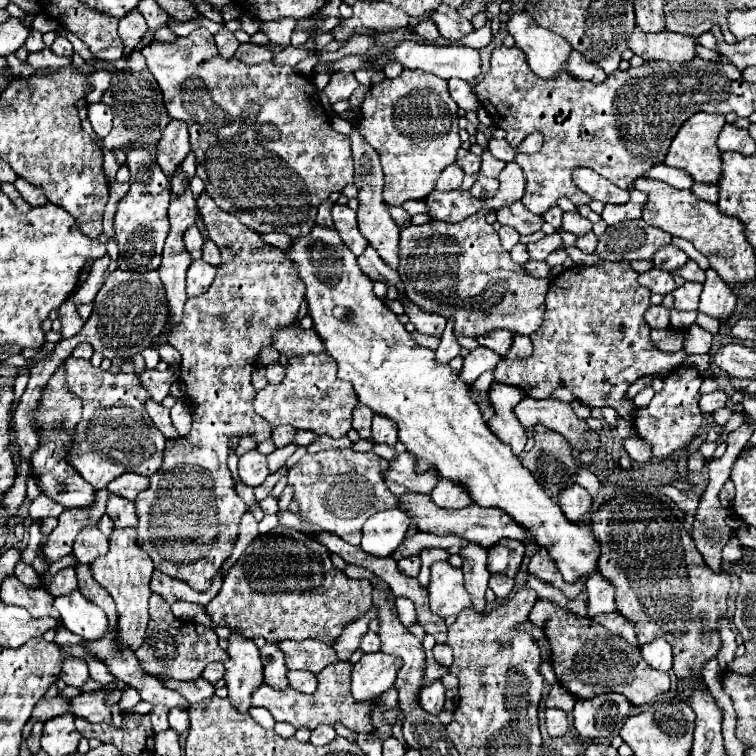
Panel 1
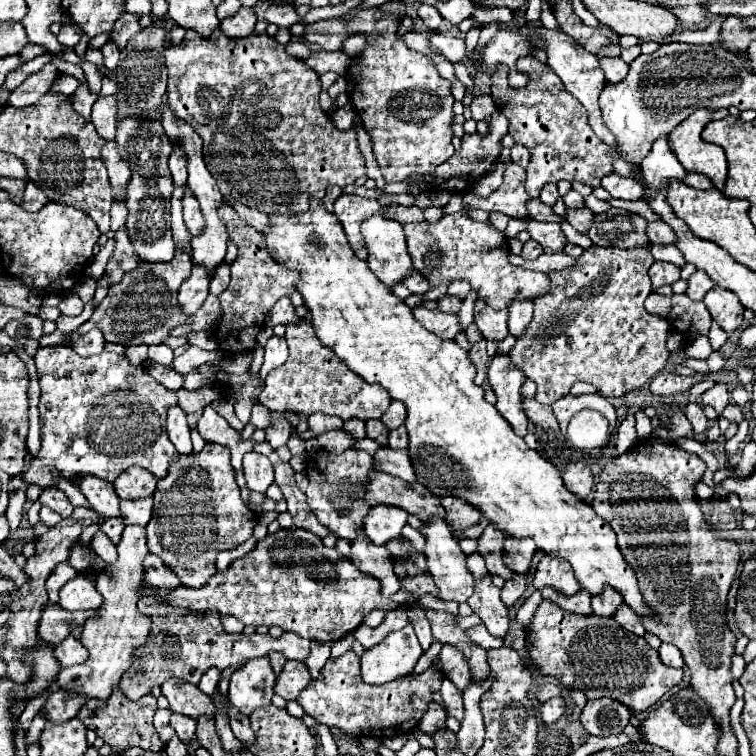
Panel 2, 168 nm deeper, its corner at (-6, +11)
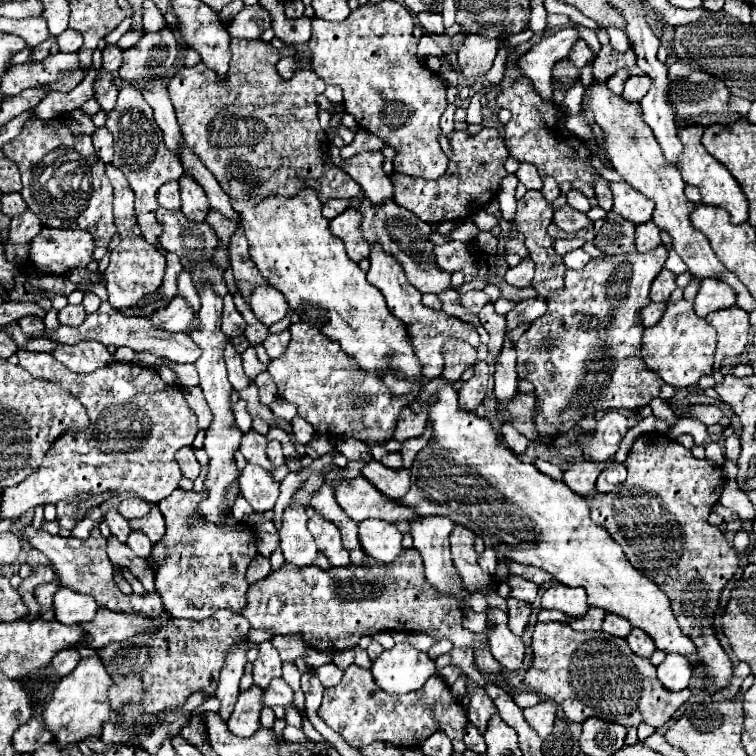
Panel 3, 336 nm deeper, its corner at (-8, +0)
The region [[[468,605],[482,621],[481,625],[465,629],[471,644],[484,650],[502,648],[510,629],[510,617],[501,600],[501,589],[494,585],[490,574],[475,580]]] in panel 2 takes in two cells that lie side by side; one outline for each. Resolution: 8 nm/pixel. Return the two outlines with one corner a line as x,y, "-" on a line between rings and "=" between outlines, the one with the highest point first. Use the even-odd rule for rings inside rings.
491,575
475,580
474,591
468,598
468,605
481,619
491,636
504,639
510,629
508,609
501,600
501,589
494,585
=
484,624
465,629
465,632
469,637
471,644
478,646
478,648
489,650
499,649
504,646
505,639
491,636

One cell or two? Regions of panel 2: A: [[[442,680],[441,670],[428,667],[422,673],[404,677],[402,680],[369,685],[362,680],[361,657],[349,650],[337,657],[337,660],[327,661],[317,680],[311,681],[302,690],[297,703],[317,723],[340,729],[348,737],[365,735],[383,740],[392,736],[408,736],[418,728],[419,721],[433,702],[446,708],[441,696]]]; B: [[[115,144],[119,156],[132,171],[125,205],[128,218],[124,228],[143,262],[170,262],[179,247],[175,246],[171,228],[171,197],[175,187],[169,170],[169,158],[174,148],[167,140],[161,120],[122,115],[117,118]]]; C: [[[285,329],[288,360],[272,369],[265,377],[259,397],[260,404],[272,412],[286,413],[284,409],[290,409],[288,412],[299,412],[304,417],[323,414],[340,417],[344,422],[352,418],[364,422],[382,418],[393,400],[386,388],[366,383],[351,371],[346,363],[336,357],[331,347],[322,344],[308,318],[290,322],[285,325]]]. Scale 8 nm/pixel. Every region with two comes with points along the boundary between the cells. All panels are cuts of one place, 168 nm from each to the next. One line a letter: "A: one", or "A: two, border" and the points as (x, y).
A: one
B: one
C: one

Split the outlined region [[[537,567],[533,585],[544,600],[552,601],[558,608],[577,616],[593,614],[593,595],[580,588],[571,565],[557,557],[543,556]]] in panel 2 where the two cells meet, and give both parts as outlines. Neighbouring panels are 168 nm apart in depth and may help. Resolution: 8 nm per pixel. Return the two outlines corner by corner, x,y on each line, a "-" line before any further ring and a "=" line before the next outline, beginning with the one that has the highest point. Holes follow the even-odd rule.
543,556
537,567
533,585
538,592
552,588
554,592
562,593
562,596
574,596
581,590
574,570
565,560
=
544,588
541,590
544,600
552,601
558,605
558,608
565,609
567,612
574,613
577,616
590,616
593,614
591,607
590,592
581,589
574,596
562,596
562,593
554,592
552,588

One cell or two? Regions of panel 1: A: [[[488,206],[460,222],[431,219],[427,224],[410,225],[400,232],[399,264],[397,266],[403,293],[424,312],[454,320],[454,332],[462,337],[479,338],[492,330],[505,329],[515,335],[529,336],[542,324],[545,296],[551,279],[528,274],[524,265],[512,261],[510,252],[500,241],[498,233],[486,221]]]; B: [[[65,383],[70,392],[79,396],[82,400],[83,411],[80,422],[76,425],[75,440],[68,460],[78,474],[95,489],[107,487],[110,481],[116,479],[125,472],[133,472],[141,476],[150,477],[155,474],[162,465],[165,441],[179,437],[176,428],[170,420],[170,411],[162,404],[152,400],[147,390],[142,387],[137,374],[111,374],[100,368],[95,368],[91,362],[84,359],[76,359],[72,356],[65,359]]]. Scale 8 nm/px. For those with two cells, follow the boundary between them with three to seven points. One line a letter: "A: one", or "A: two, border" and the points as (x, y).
A: one
B: two, border (150, 398), (144, 402), (144, 411), (166, 439)

